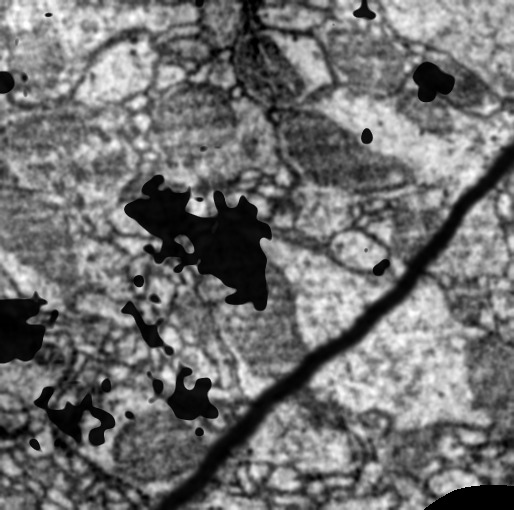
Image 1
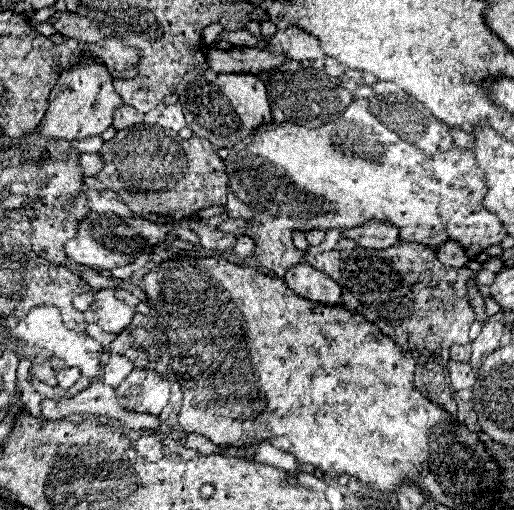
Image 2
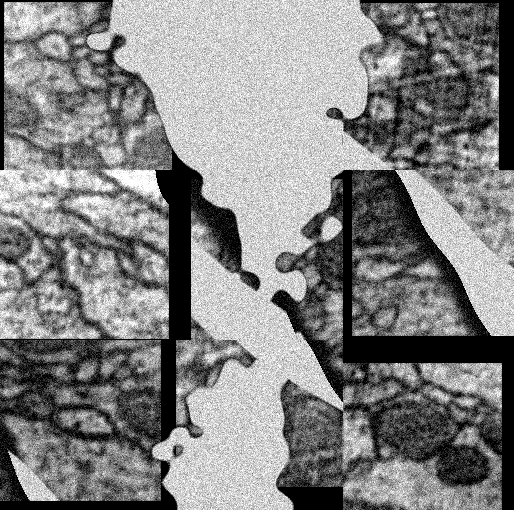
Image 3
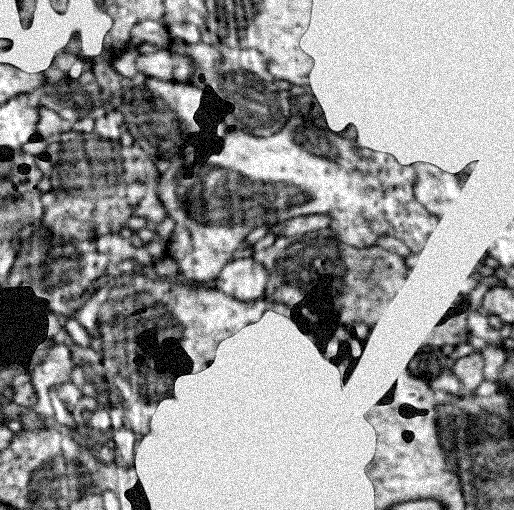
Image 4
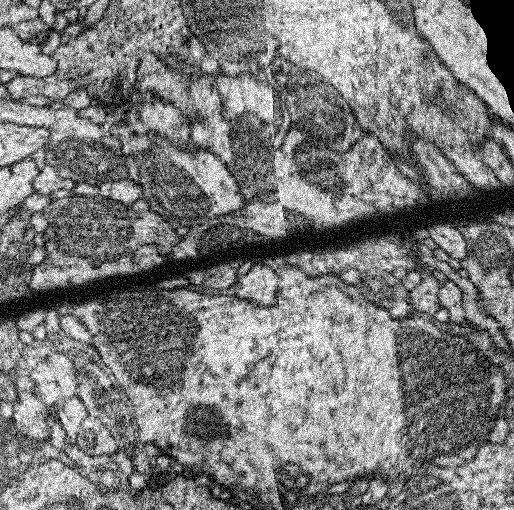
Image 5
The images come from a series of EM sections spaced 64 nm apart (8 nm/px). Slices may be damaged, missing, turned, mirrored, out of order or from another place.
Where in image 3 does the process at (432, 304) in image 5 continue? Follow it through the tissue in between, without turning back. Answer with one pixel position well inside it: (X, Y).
(112, 155)

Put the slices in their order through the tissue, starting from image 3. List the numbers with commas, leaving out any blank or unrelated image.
3, 2, 1, 4, 5

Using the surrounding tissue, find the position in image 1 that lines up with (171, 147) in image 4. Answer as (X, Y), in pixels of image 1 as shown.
(285, 99)

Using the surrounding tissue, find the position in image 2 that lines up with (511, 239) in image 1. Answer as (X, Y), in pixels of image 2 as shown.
(477, 307)

